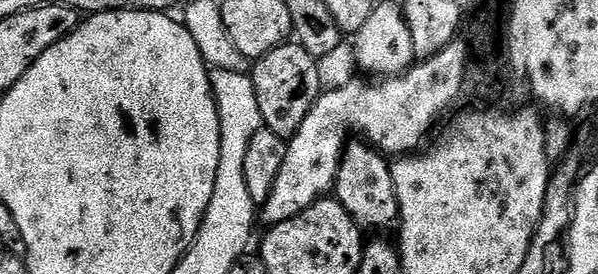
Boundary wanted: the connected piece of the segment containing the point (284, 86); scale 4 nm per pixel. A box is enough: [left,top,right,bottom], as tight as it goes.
[252,41,324,140]

